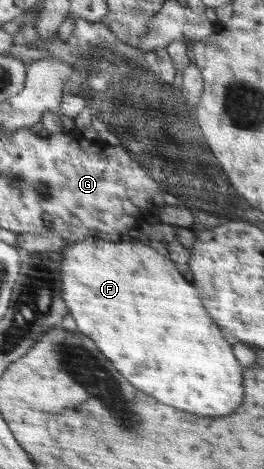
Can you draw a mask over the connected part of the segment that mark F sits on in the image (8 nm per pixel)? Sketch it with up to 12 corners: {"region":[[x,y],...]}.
{"region":[[144,238],[65,245],[78,331],[134,387],[198,417],[244,367]]}

